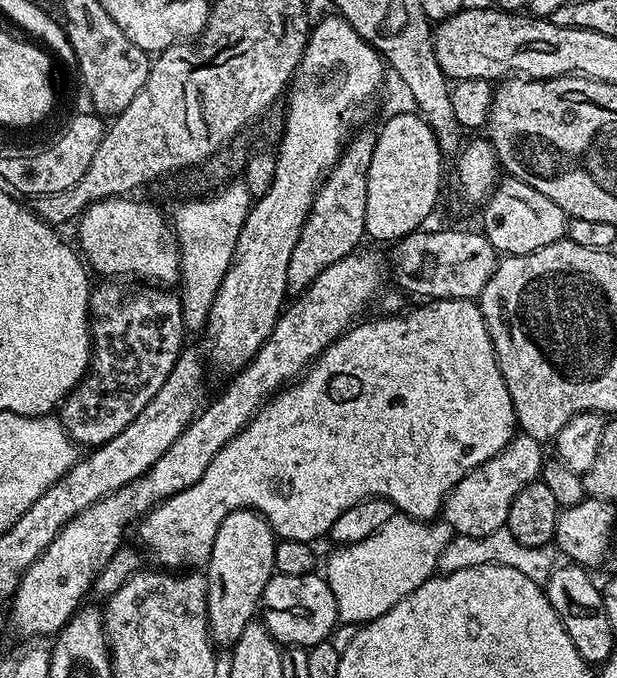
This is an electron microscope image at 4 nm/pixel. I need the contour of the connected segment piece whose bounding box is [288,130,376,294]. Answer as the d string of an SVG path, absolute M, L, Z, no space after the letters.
M360 132L345 143L339 160L328 169L316 196L312 199L312 208L300 231L298 246L290 254L288 263L288 291L299 294L309 288L334 262L343 256L353 255L361 247L360 239L365 239L364 223L366 222L366 182L370 174L370 158L374 158L376 132Z

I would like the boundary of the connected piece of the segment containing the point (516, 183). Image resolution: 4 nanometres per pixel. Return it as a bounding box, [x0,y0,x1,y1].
[482,179,566,256]

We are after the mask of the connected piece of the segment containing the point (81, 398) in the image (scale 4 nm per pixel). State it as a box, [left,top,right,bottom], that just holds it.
[58,282,186,449]

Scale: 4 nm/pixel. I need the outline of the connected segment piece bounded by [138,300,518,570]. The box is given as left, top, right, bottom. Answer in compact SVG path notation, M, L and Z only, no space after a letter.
M428 300L421 308L409 307L403 314L384 314L381 320L368 320L357 323L339 336L329 348L297 379L283 387L271 398L265 399L256 415L247 426L218 454L214 454L214 462L206 466L206 474L194 486L185 492L174 494L170 499L162 501L151 508L139 521L140 540L148 552L156 555L156 560L164 570L196 570L207 565L214 534L218 526L222 526L222 518L239 508L250 508L260 513L272 531L280 540L303 540L316 542L319 536L327 537L331 533L334 522L338 522L338 514L346 514L350 506L362 502L369 496L381 496L390 500L397 510L405 516L413 516L415 520L435 521L441 515L444 498L470 470L474 470L482 462L494 458L512 437L517 435L516 411L510 398L510 390L506 390L506 382L500 373L500 363L496 361L496 346L490 324L484 321L476 300Z

